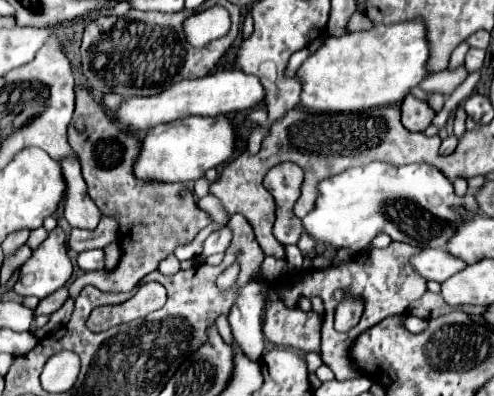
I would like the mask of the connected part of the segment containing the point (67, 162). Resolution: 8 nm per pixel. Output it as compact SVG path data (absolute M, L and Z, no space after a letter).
M75 157L59 159L63 167L63 179L65 179L65 219L71 227L79 229L95 229L101 211L87 195L87 185L81 177L81 167Z

